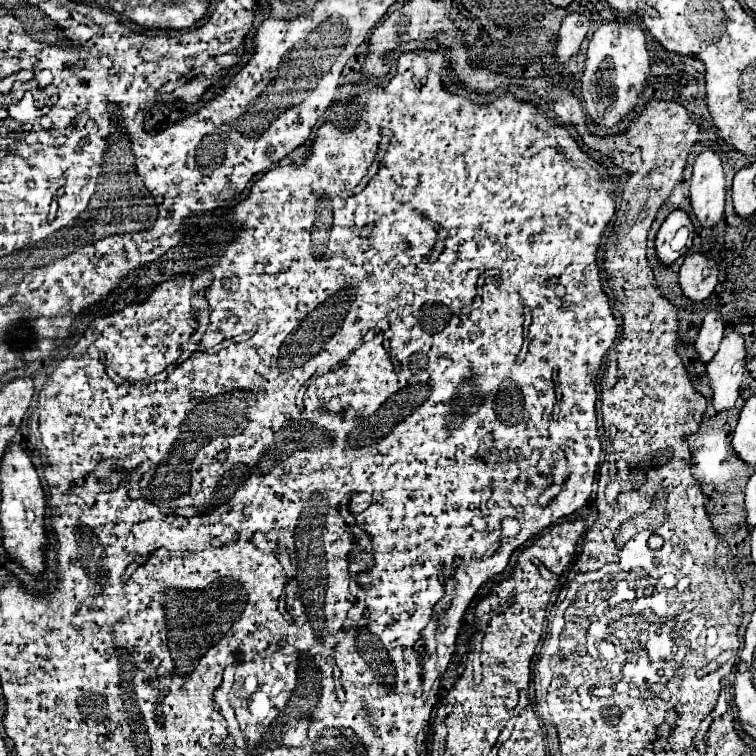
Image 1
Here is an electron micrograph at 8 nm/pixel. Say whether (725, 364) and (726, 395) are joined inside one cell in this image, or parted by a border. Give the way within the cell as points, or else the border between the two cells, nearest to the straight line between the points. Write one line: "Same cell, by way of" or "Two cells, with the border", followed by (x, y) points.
Same cell, by way of (724, 380)

